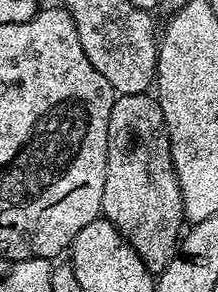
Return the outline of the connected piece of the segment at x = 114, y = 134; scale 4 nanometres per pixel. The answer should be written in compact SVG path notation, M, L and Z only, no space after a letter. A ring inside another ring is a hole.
M148 93L119 94L111 104L111 120L107 124L107 180L103 180L101 212L121 233L123 240L127 240L127 244L131 244L131 248L139 252L139 260L143 260L148 270L165 271L179 249L185 213L183 196L179 192L179 180L169 151L169 134L165 130L161 105L156 97Z

